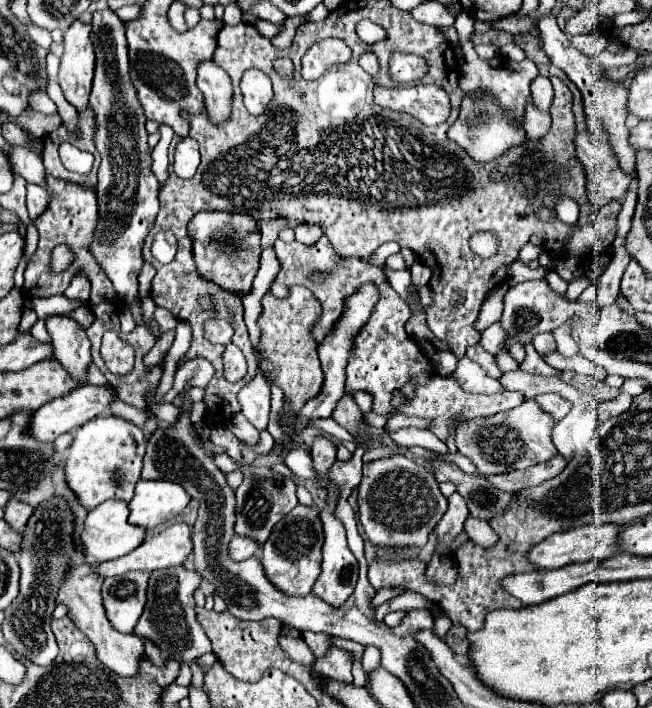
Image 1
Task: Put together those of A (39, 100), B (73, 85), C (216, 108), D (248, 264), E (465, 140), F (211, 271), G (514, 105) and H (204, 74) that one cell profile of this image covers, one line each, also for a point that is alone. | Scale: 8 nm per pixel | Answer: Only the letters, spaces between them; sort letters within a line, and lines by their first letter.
A
B
C H
D F
E G

